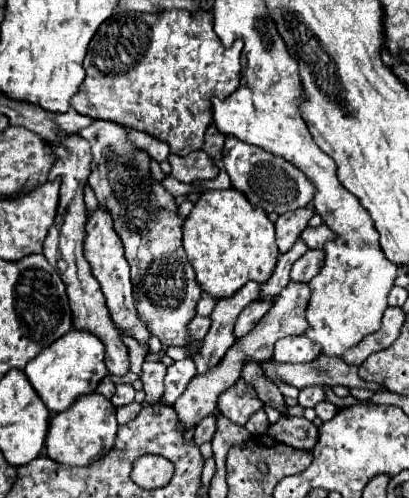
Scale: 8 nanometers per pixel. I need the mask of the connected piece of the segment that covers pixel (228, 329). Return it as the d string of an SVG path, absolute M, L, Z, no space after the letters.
M247 283L247 287L241 287L233 299L217 299L215 309L211 313L211 329L203 339L203 349L193 357L197 371L207 373L211 367L217 367L219 359L231 349L231 343L235 343L235 319L239 313L259 297L259 283Z

